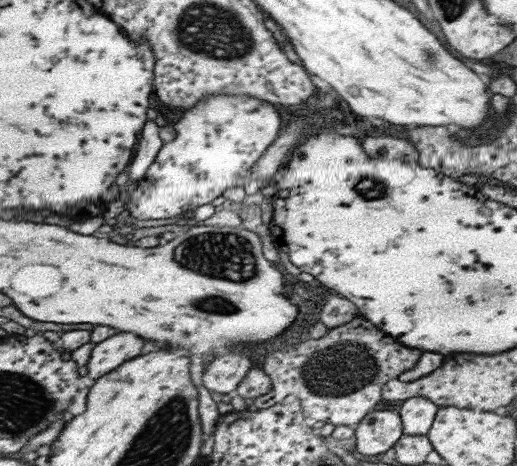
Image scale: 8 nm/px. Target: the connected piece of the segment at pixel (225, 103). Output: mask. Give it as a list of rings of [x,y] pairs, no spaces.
[[[244,94],[206,96],[206,100],[199,100],[198,104],[186,109],[175,124],[174,140],[158,149],[152,164],[149,164],[137,187],[130,193],[129,201],[124,204],[124,208],[140,220],[172,218],[187,210],[193,211],[220,196],[226,188],[242,183],[244,178],[250,176],[251,166],[260,153],[278,136],[278,128],[284,126],[270,103]]]

